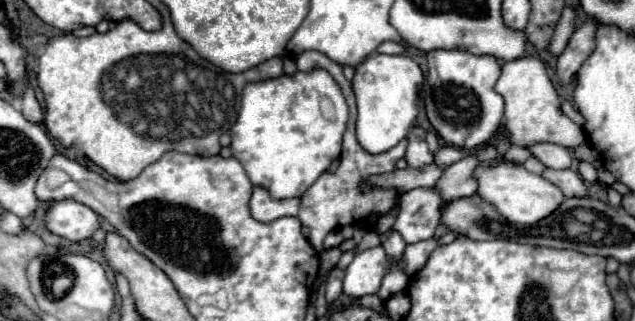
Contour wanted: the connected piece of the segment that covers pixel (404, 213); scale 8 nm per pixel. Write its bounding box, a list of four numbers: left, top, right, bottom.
[395,188,441,244]

